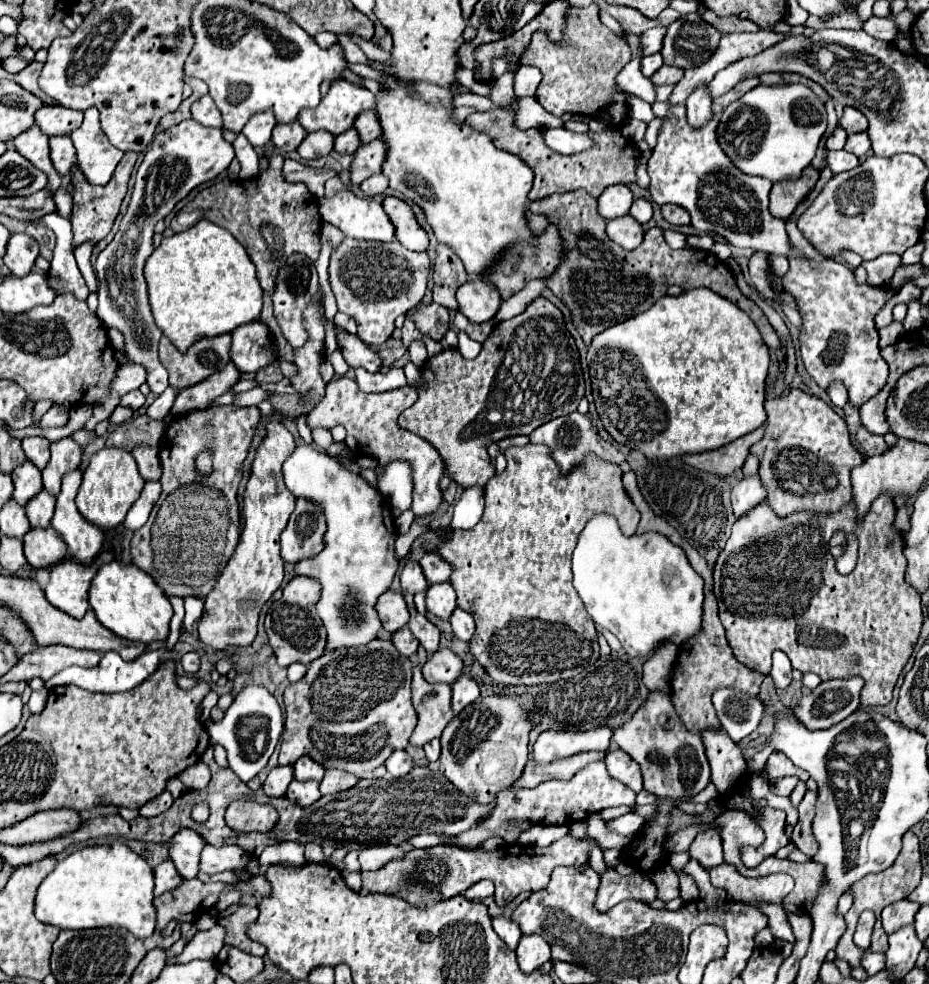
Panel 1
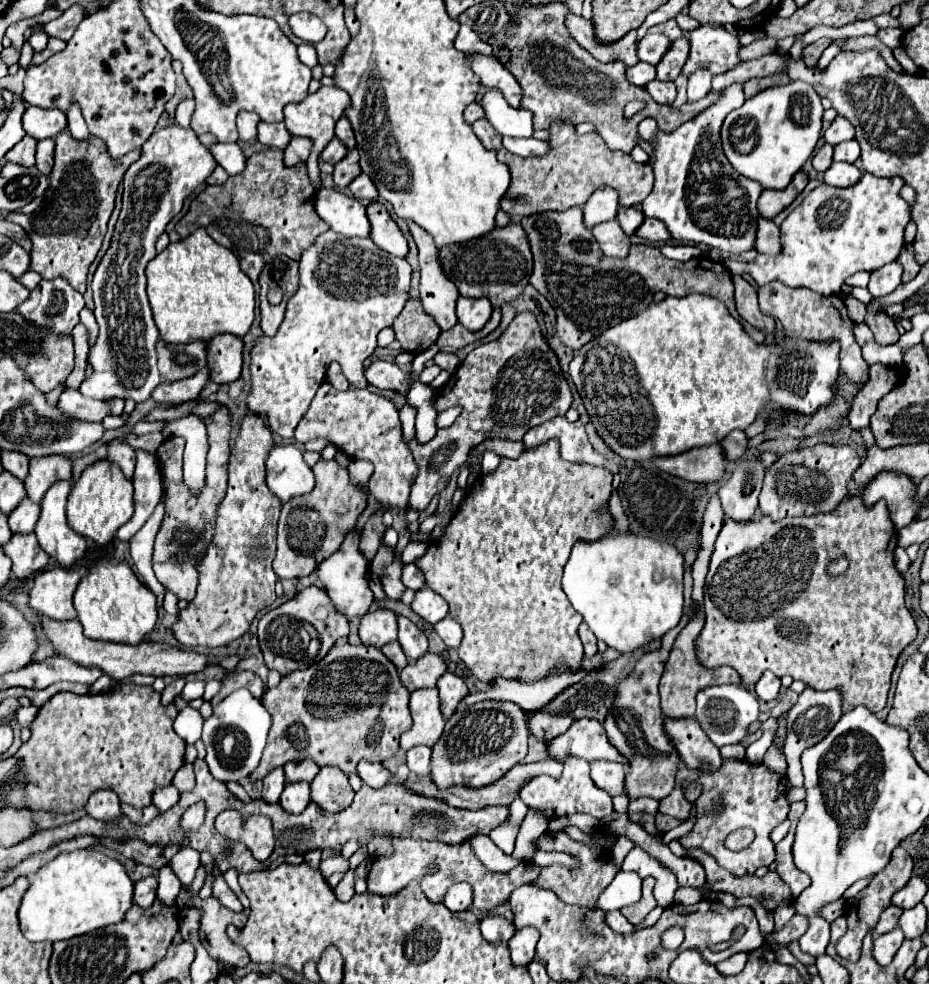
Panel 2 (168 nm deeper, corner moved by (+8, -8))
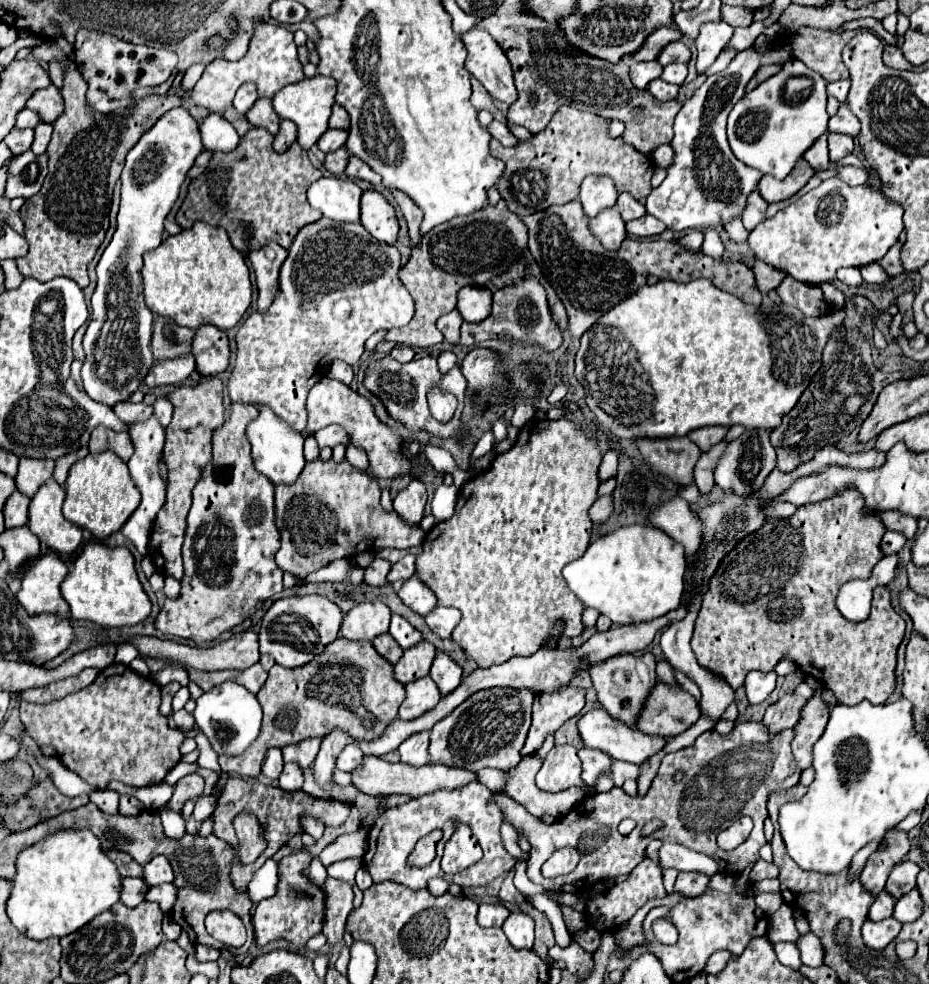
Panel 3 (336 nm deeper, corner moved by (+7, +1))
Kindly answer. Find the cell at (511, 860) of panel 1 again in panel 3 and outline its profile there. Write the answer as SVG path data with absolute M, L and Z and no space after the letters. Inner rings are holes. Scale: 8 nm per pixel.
M468 784L466 788L454 790L454 792L438 792L434 796L420 796L414 798L406 804L394 806L390 808L380 822L380 828L372 830L372 834L378 834L378 838L374 842L370 842L368 852L364 854L362 862L364 868L370 872L374 882L384 882L384 880L394 880L398 884L404 884L412 890L422 890L428 888L428 880L430 878L444 878L446 874L440 870L440 856L444 852L444 844L450 838L452 830L454 830L454 820L460 820L462 824L468 824L474 836L480 836L480 846L484 850L484 856L478 864L466 868L464 872L460 872L456 876L456 884L458 886L486 886L490 884L494 878L498 876L506 876L512 868L514 868L514 858L502 848L502 840L500 840L500 824L502 824L502 814L500 808L490 800L492 792L484 786L484 784ZM432 830L442 830L444 836L438 842L438 856L436 860L426 866L426 868L410 868L406 866L406 858L412 852L412 848L416 846L416 842L430 834Z

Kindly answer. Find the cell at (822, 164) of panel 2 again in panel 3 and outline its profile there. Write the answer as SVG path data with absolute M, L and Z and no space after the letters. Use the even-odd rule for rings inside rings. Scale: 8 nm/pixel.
M822 134L814 146L808 148L808 152L804 154L804 158L808 160L808 164L814 170L828 170L830 168L830 158L828 158L828 142L826 142L826 134Z

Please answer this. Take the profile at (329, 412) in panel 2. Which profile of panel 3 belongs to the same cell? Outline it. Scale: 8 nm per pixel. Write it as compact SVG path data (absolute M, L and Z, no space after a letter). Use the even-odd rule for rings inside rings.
M322 378L318 380L310 394L308 394L308 424L304 428L304 436L328 426L328 424L338 424L348 432L348 438L354 446L360 446L366 450L368 460L370 460L370 474L372 478L380 478L380 480L394 480L394 478L402 478L406 474L410 474L412 464L410 458L402 452L402 436L398 434L398 430L394 430L392 426L384 424L376 412L374 406L370 404L368 398L364 398L362 394L354 392L348 384L340 382L340 380L332 380L332 378Z

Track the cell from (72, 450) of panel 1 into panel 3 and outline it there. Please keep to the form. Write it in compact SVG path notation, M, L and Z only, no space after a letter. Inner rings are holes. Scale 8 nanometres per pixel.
M20 458L18 474L16 474L16 488L32 498L46 480L52 478L54 472L54 460L42 460L42 458Z

